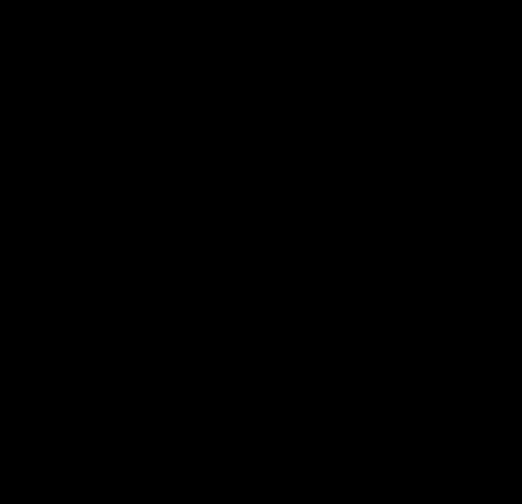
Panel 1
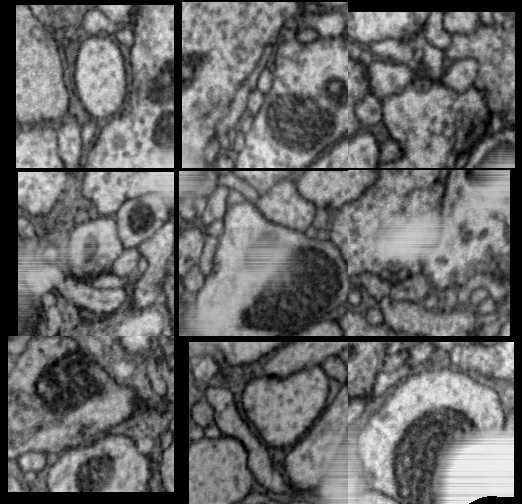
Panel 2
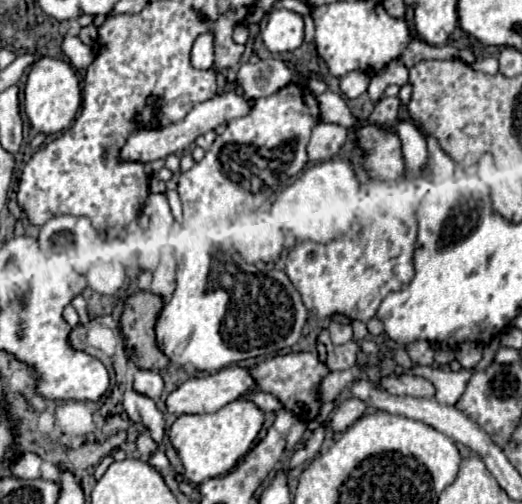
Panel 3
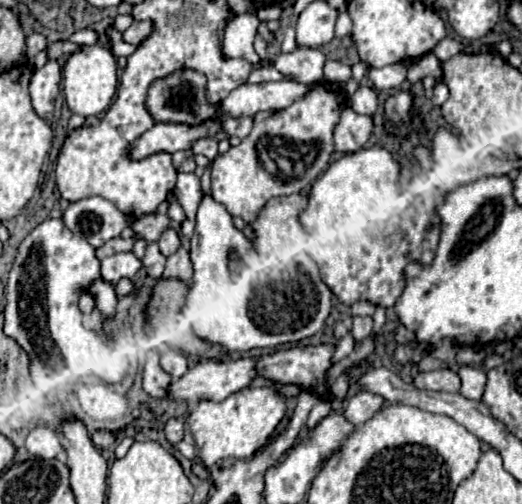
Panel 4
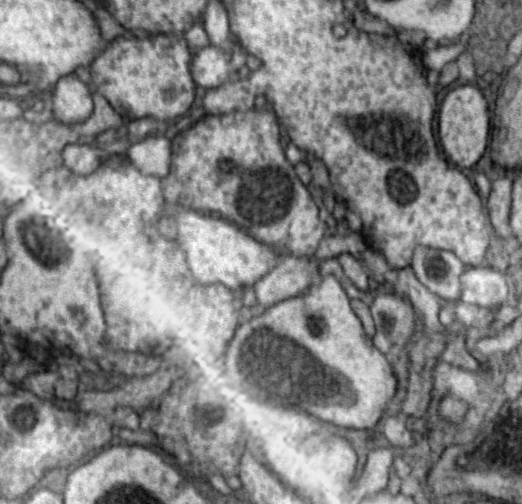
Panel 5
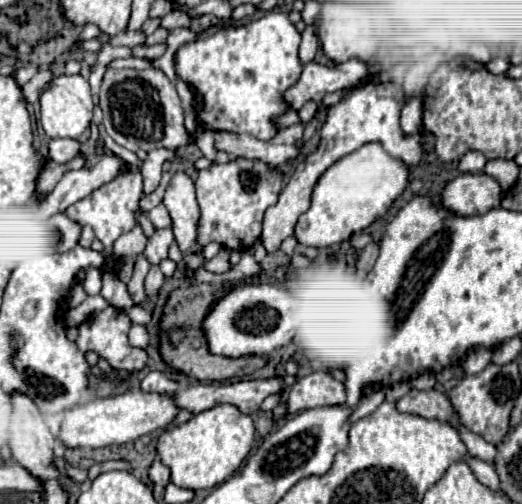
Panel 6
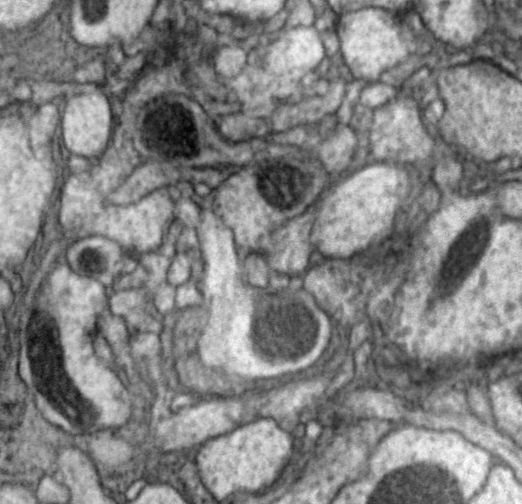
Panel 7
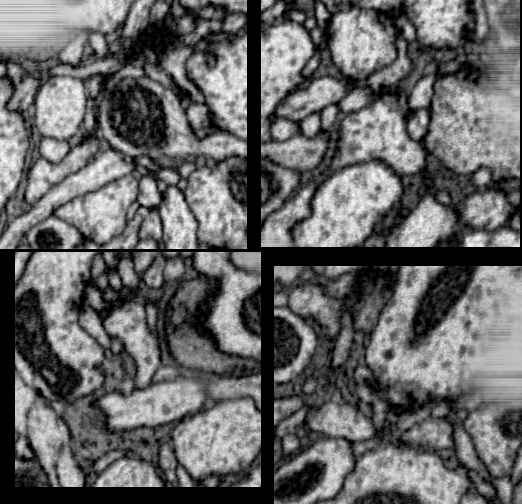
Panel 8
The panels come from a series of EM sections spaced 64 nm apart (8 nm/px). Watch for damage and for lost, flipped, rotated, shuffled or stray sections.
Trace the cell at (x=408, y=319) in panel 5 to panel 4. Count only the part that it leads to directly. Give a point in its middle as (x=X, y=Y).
(x=169, y=243)

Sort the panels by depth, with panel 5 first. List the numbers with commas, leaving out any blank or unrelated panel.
5, 2, 3, 4, 7, 8, 6

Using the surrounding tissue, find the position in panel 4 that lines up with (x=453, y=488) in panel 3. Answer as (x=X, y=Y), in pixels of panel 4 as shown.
(x=471, y=481)

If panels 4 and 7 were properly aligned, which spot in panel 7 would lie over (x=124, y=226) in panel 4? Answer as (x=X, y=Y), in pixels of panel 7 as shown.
(x=130, y=261)

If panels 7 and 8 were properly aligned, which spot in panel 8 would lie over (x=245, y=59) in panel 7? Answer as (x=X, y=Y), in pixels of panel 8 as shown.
(x=222, y=52)

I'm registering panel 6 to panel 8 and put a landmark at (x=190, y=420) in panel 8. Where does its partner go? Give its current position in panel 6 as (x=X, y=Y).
(x=177, y=428)

